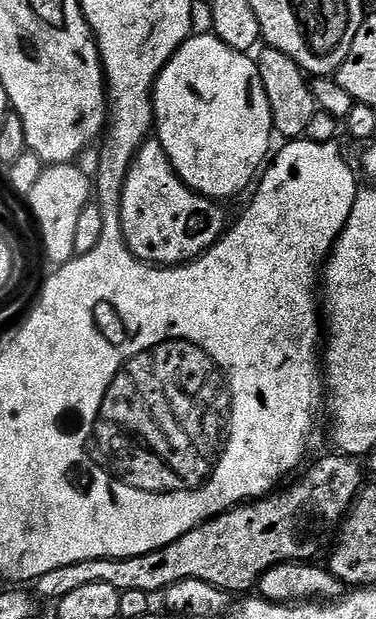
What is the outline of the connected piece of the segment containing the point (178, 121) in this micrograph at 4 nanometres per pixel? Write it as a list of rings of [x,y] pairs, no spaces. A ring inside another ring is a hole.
[[[205,31],[201,37],[193,35],[182,43],[180,50],[157,77],[152,90],[155,140],[166,151],[174,171],[184,184],[217,203],[224,203],[227,197],[236,197],[248,184],[251,186],[270,157],[268,148],[274,138],[272,112],[256,61],[250,58],[248,53],[226,47],[222,39]]]

